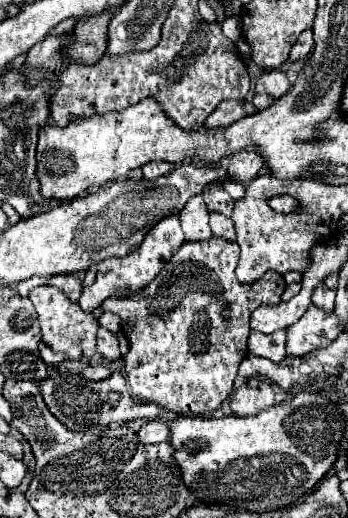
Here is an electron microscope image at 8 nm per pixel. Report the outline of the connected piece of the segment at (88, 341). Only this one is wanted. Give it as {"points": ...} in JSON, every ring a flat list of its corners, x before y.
{"points":[[37,286,29,292,29,300,33,302,37,314,39,314,39,324,41,324,41,334,43,342,51,346,53,352,63,352,67,354,69,360,79,360,79,362,89,362,91,354,95,354,95,332,97,332,97,320,93,314,85,314,77,302,67,300,63,292,51,286]]}

